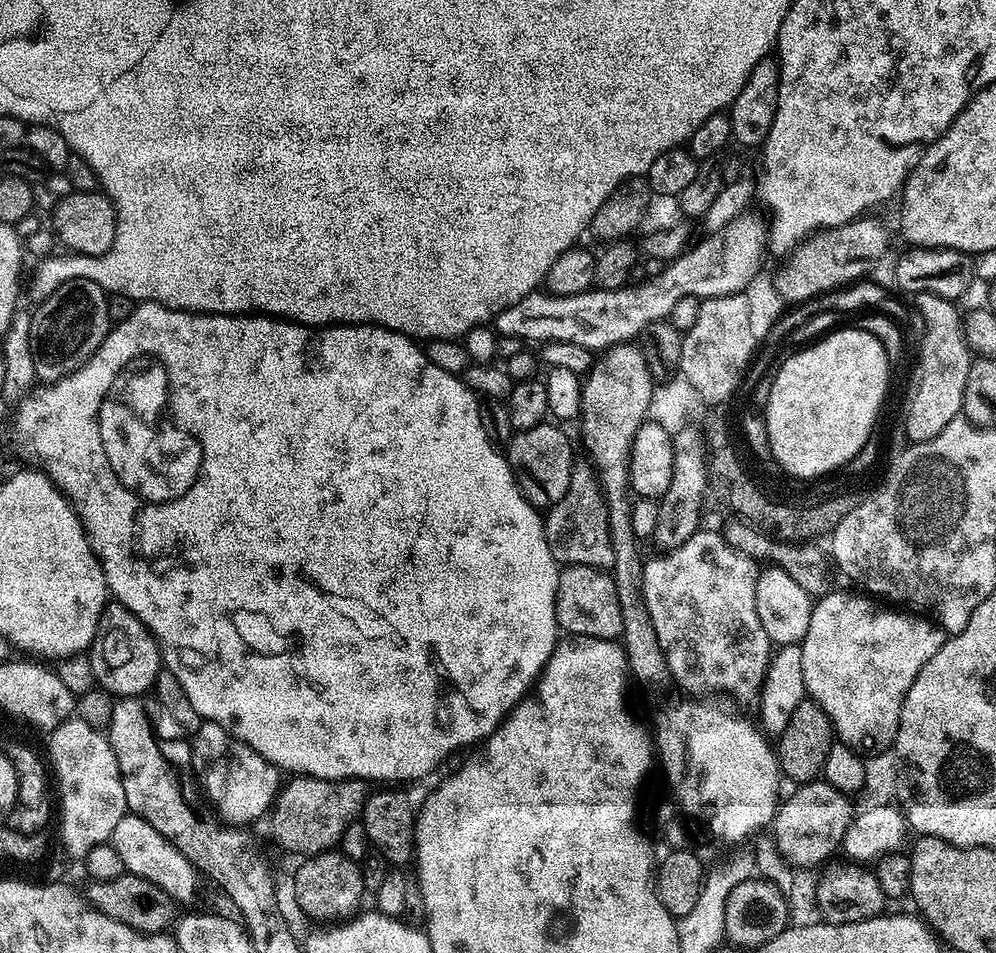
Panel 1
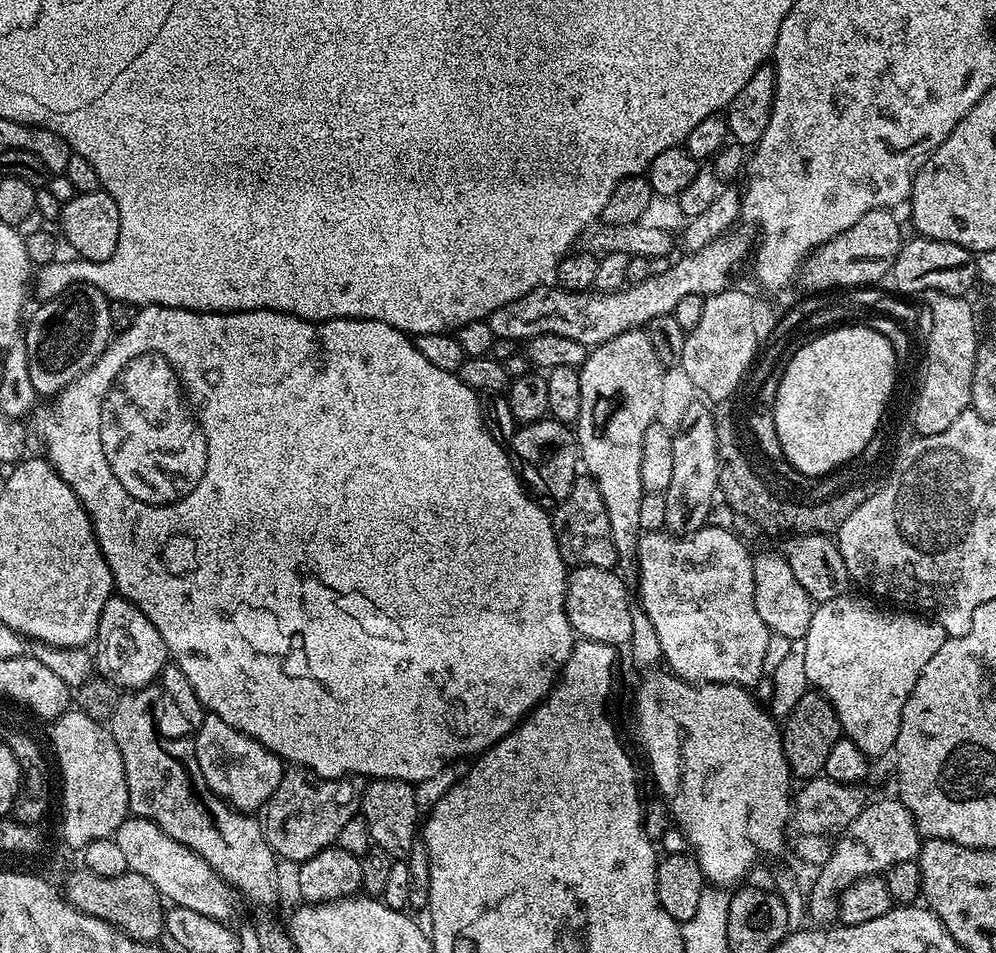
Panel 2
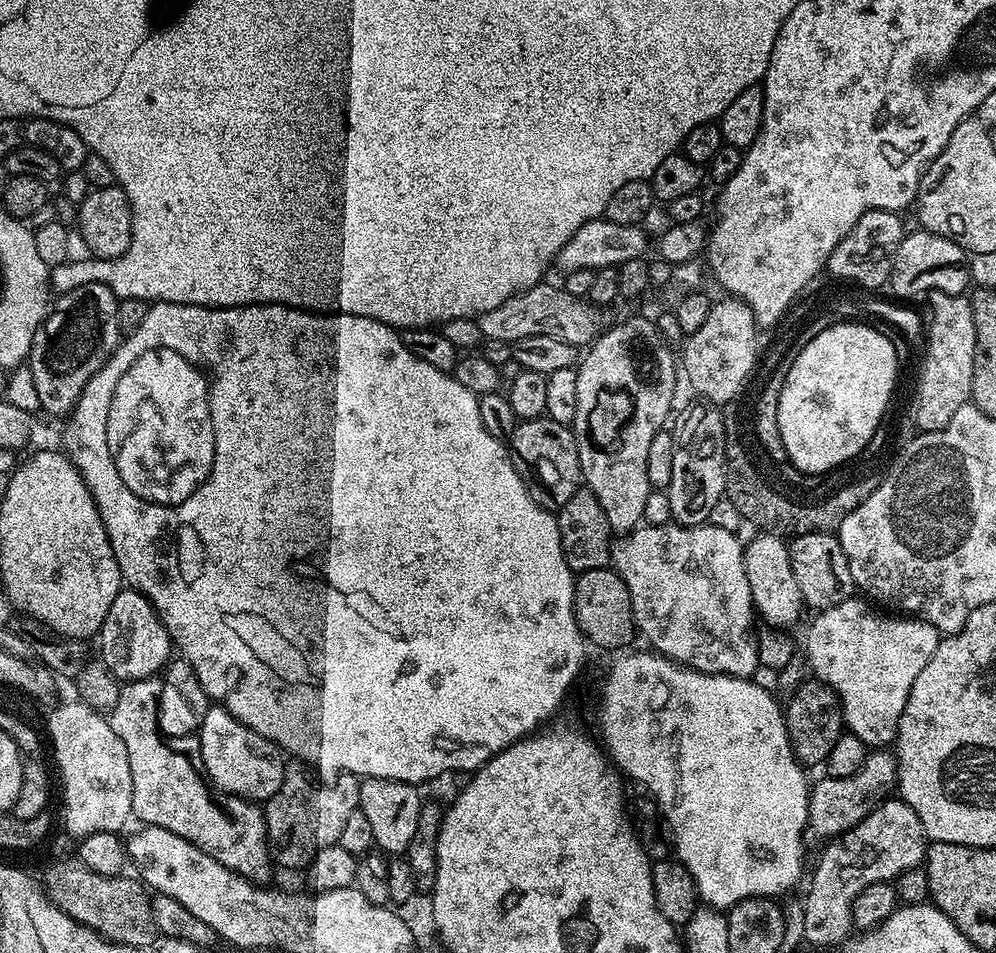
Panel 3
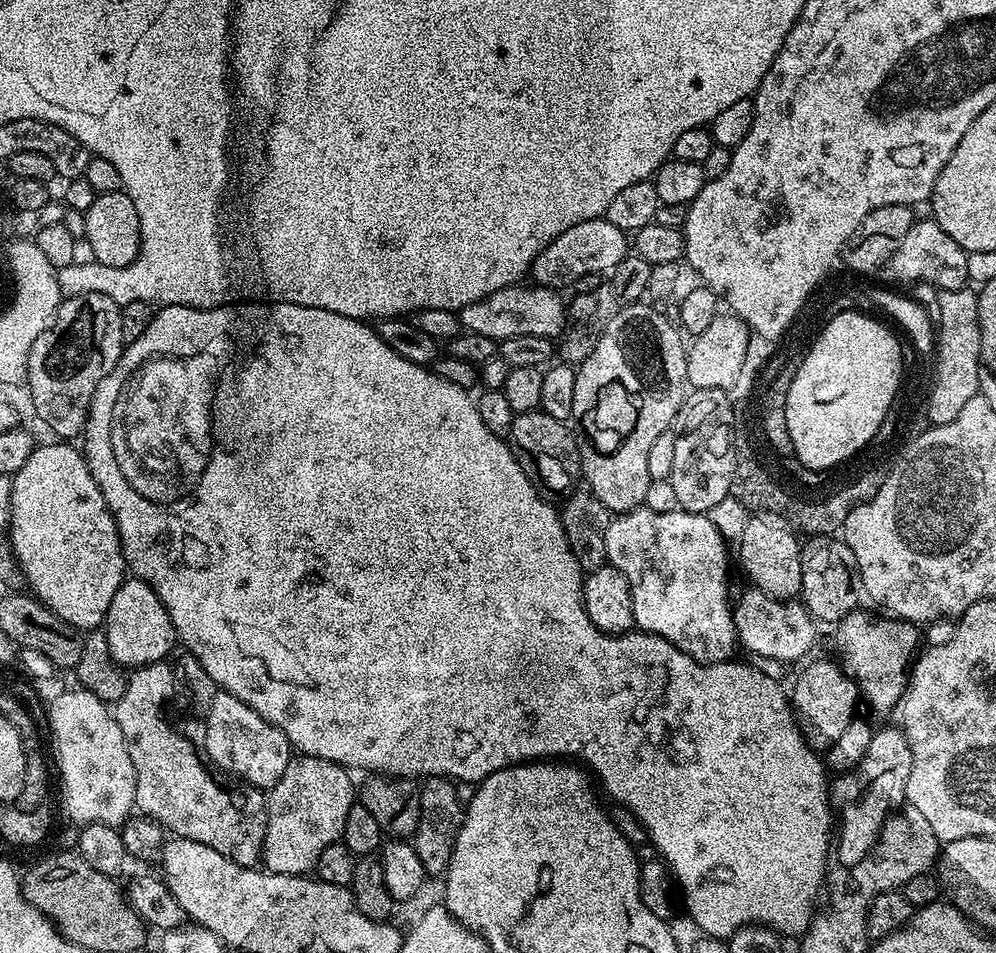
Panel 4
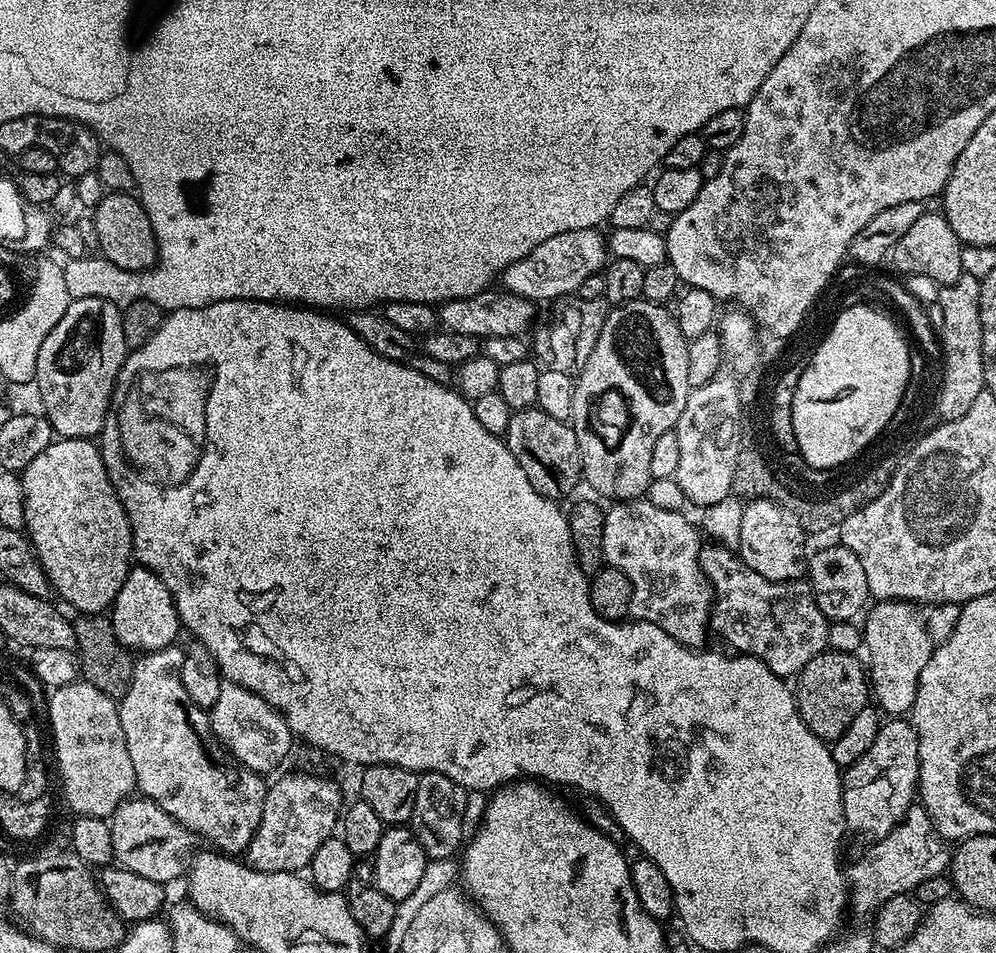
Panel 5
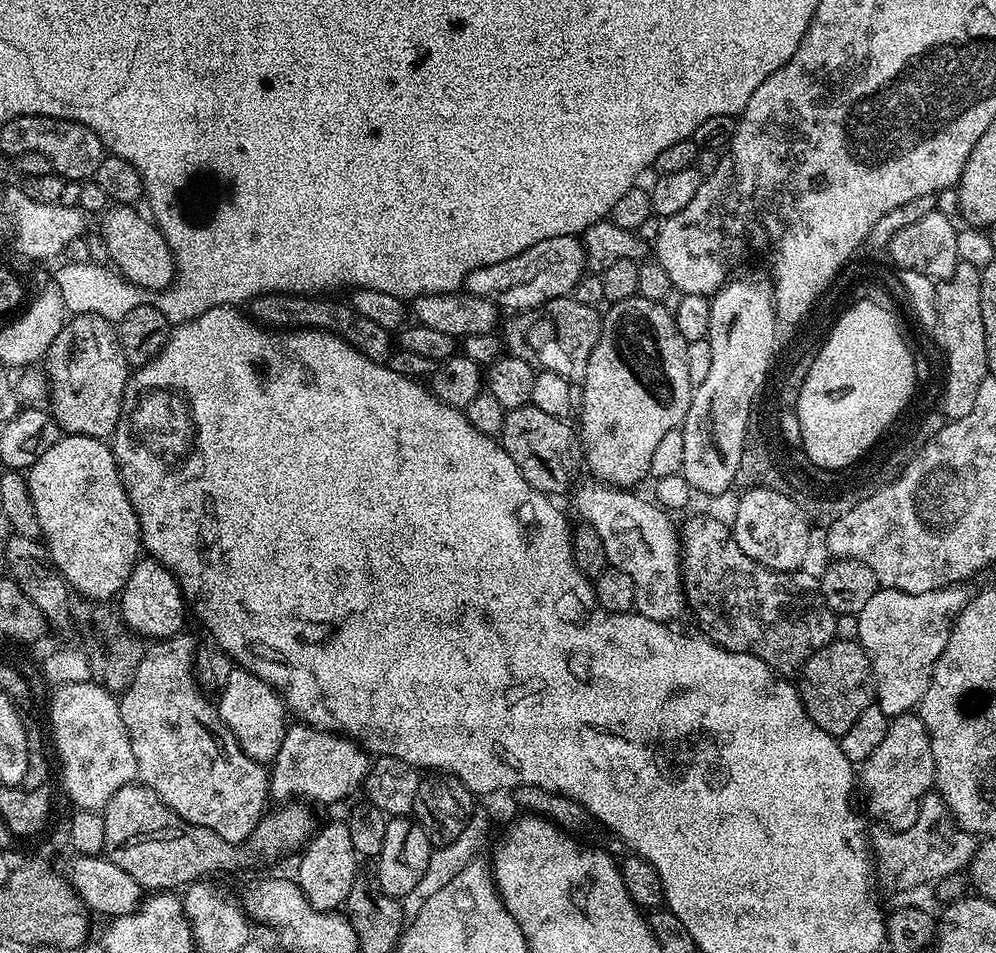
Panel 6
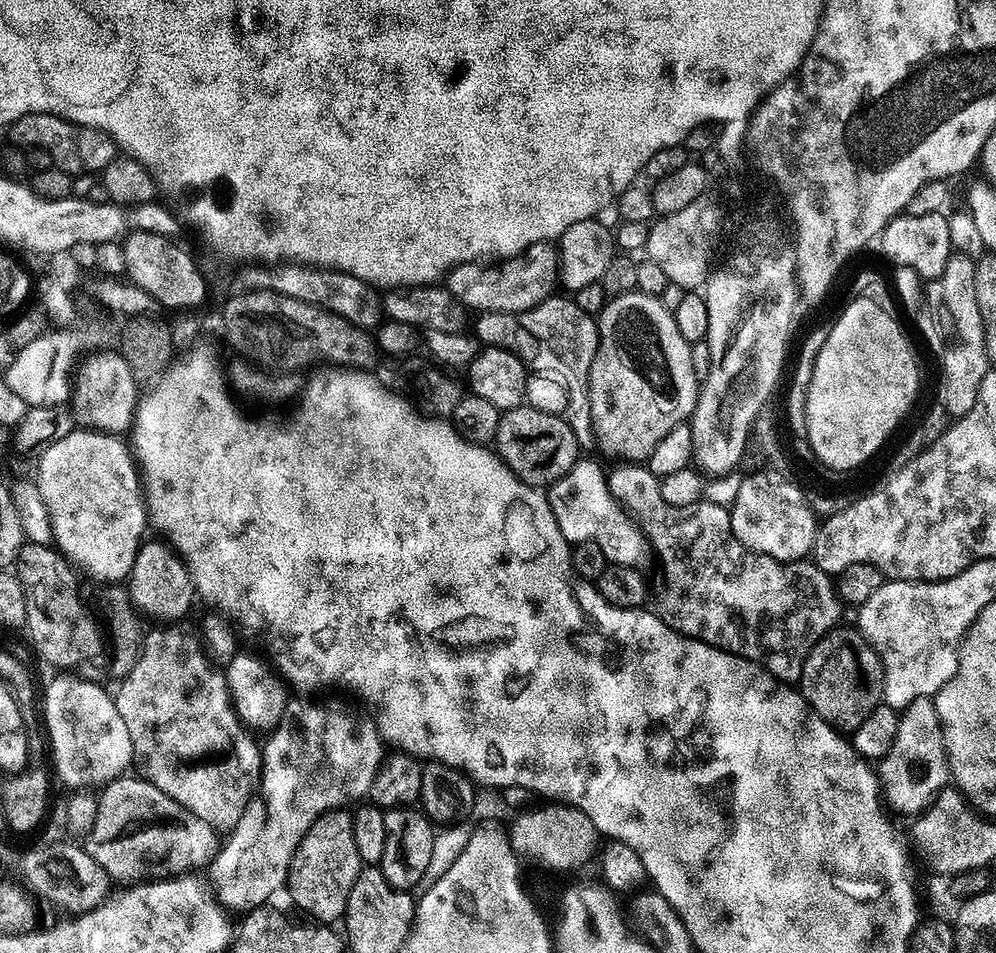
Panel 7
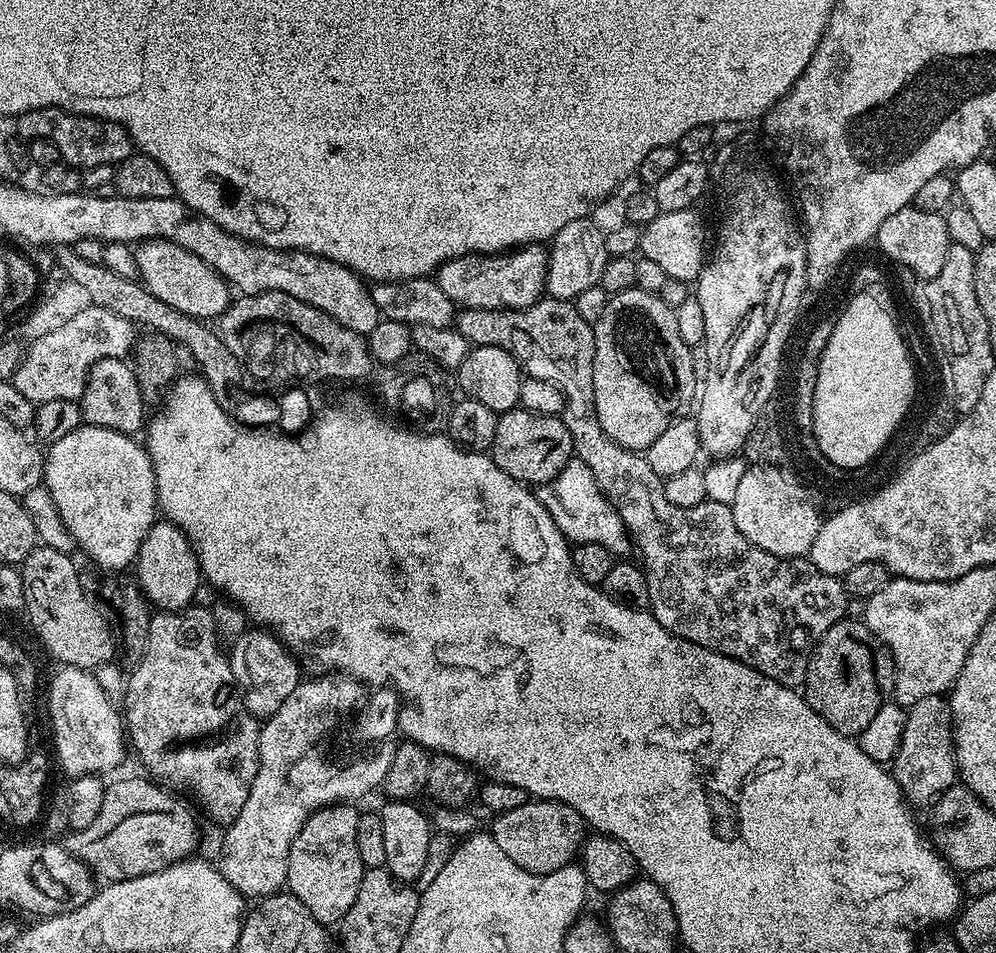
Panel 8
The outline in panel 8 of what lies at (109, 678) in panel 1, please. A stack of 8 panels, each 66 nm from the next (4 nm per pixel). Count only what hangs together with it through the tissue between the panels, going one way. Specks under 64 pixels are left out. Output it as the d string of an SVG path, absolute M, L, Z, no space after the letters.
M167 522L153 524L152 529L146 534L146 538L136 555L134 576L139 583L140 591L143 592L149 605L166 612L178 612L189 607L195 601L192 599L195 598L200 584L202 585L202 573L200 564L196 561L196 553L192 551L191 544L184 537L183 530L177 528L175 524Z

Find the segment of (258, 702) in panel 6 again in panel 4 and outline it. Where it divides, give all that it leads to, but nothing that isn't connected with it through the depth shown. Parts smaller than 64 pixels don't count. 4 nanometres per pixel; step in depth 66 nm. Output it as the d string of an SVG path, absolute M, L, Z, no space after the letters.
M223 690L217 691L205 716L208 717L204 720L202 747L207 759L221 773L233 772L243 783L253 784L261 790L270 790L278 782L278 778L282 778L286 766L292 761L294 749L286 734L278 730L278 726L266 722L266 718L246 706L246 702Z

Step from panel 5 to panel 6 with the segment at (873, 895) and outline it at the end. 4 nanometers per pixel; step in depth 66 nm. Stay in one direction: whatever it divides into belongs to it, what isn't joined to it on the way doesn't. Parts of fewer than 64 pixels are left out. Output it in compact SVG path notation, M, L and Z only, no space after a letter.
M936 790L920 800L917 817L909 829L893 831L886 836L874 848L874 856L878 861L878 880L900 892L920 888L923 884L932 886L937 880L946 878L946 874L964 872L971 865L978 847L977 837L956 823L952 811Z

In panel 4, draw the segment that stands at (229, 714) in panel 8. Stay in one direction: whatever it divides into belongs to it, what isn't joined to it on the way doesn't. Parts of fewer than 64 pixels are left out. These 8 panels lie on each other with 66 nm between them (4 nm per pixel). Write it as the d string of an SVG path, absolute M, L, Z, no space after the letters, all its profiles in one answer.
M171 663L144 664L128 676L126 690L114 705L136 771L136 808L162 829L172 831L173 837L202 842L202 846L210 846L234 862L255 865L264 850L268 825L265 793L253 784L232 785L219 780L224 778L210 767L203 747L172 728L164 707L175 688L178 676Z

